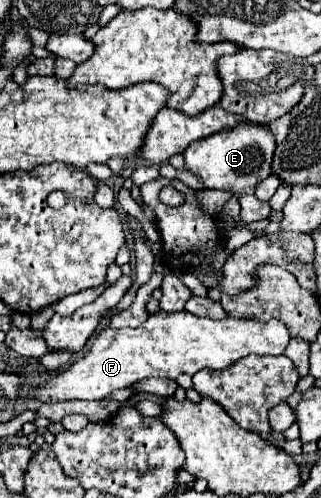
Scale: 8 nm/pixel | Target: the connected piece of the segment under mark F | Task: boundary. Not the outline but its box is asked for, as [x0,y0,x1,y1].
[33,311,289,401]

